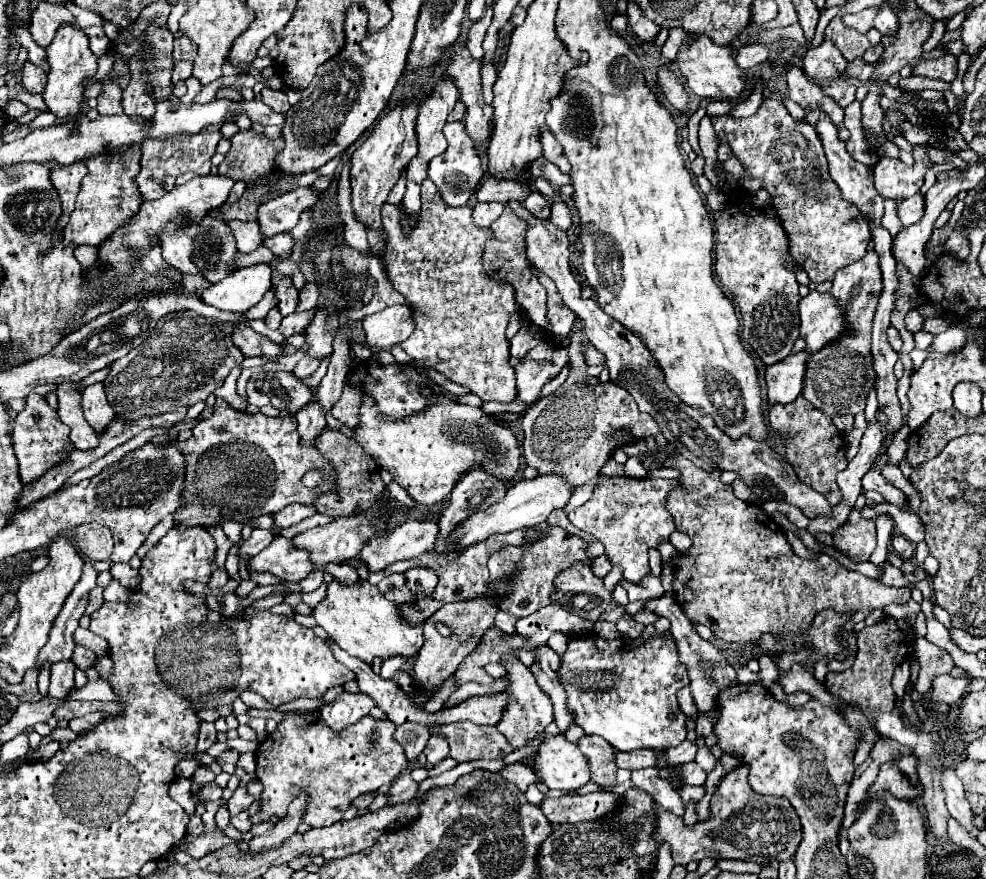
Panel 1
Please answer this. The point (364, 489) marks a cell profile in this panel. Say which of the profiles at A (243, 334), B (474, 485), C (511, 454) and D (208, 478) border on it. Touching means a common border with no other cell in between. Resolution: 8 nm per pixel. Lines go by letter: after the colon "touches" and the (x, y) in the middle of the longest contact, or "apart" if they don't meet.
A: apart
B: apart
C: touches (366, 452)
D: touches (335, 472)

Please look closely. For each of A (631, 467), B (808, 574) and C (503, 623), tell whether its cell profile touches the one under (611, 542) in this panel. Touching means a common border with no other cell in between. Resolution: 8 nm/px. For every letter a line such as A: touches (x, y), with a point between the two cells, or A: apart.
A: touches (634, 477)
B: touches (668, 499)
C: apart

